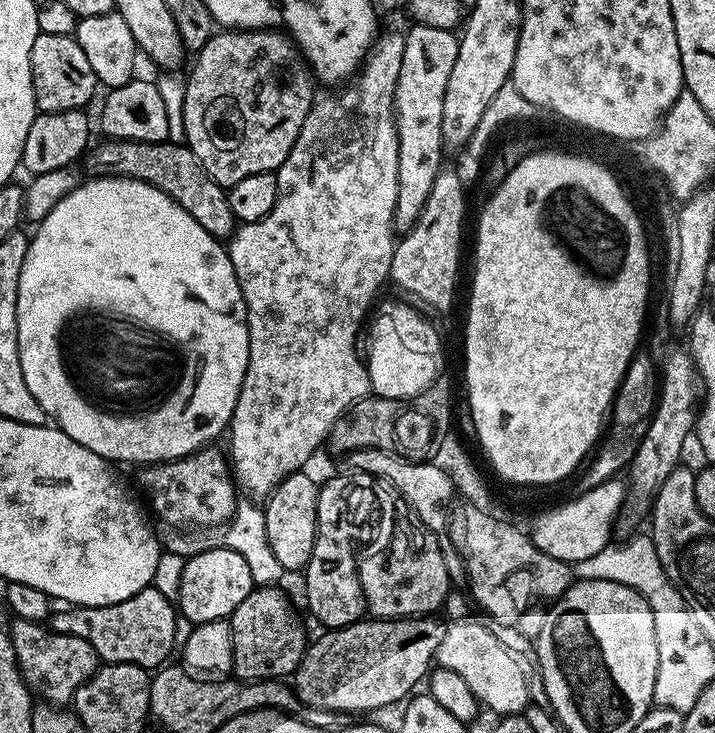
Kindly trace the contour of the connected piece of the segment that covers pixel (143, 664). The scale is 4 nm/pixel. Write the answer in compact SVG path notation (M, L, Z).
M153 586L134 594L134 598L126 598L126 602L97 608L72 606L64 611L68 612L56 612L51 617L52 631L90 642L97 657L110 664L136 664L139 668L159 669L167 661L164 659L171 654L172 643L176 640L177 609L173 601L166 599Z

